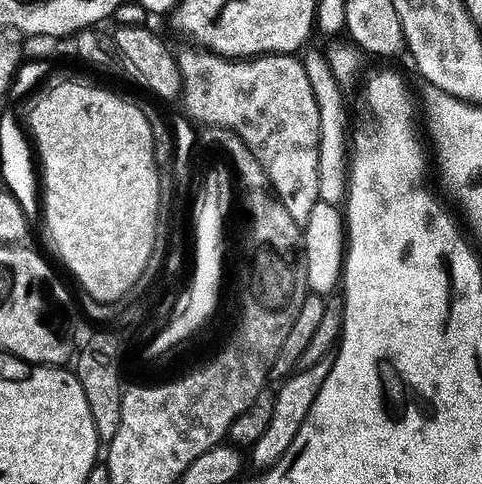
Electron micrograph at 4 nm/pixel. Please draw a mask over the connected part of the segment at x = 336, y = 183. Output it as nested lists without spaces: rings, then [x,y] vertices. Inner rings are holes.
[[[319,55],[306,56],[305,66],[309,73],[309,85],[317,97],[321,109],[321,133],[319,134],[319,176],[321,177],[322,202],[342,208],[349,186],[349,131],[347,135],[347,107],[343,104],[343,91],[339,79],[334,75],[332,64]]]

